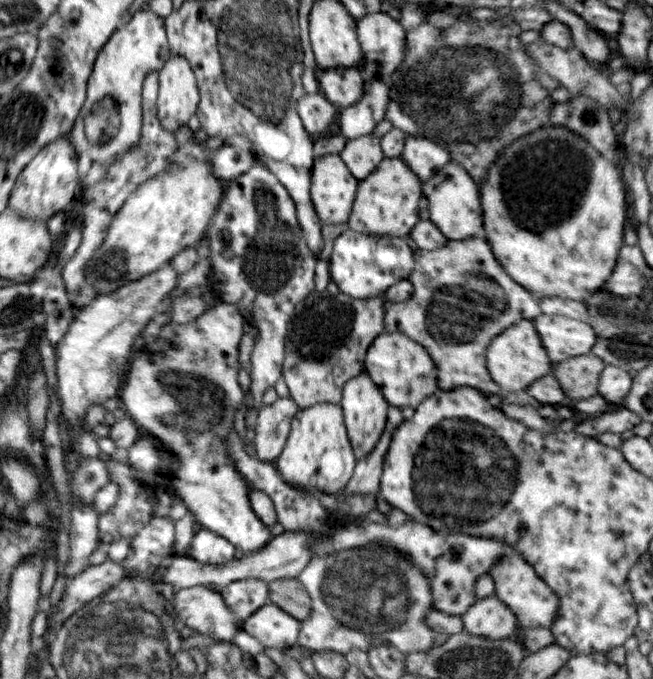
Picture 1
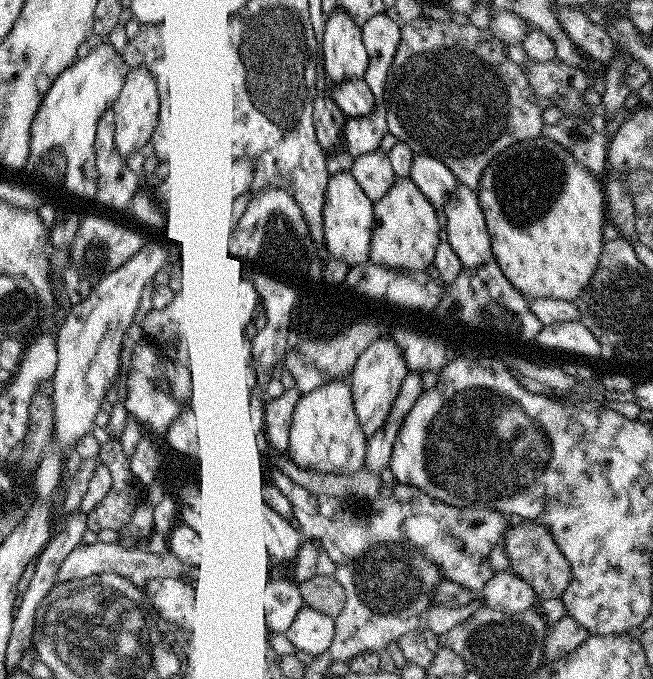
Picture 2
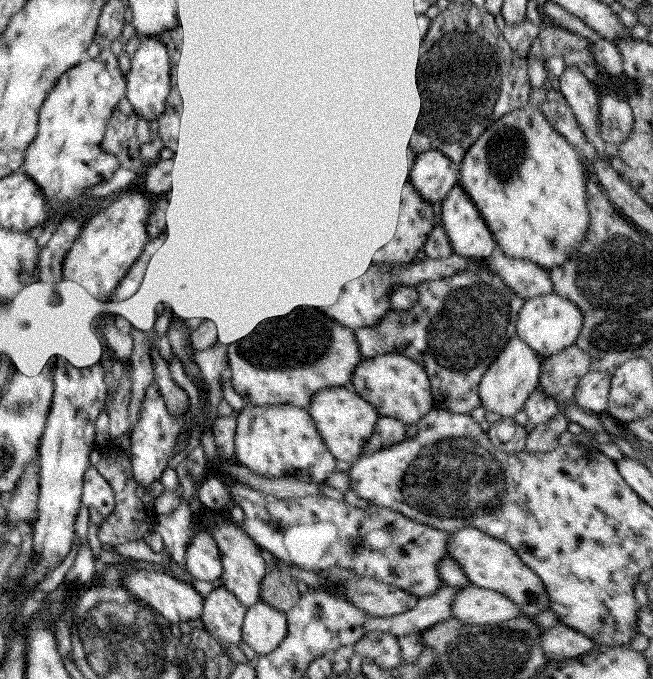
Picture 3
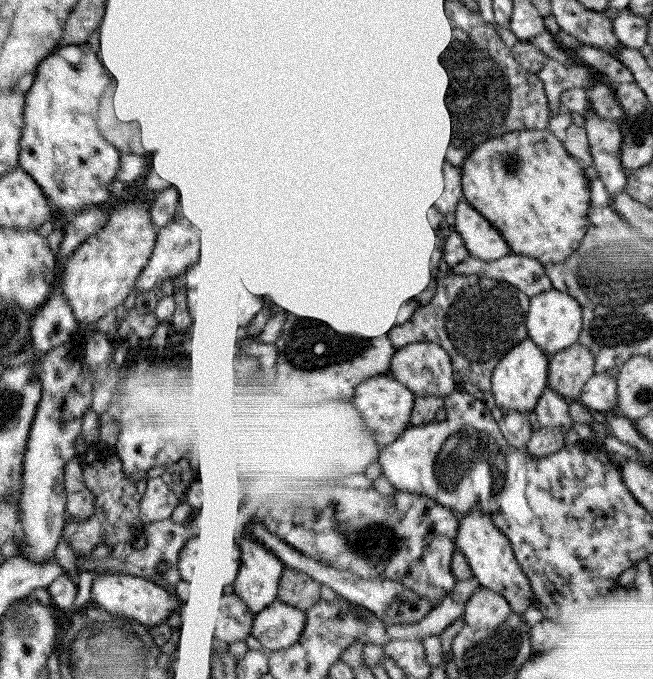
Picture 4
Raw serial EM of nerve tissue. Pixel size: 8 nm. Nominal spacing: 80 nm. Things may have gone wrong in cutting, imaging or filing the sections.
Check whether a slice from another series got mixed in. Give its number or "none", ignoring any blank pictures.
none

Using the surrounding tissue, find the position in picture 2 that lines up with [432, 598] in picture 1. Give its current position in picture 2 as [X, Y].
[458, 572]

